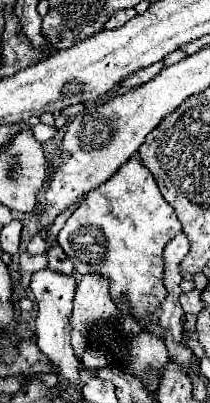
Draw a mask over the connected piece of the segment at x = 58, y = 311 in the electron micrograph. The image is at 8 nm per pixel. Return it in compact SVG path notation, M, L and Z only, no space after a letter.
M49 268L31 274L31 292L33 292L35 300L37 300L37 310L39 310L39 314L37 314L37 330L35 330L37 346L51 360L51 366L55 368L59 378L63 378L67 382L79 380L79 374L83 370L83 366L77 360L77 356L75 356L75 352L71 348L71 342L69 342L69 332L71 332L69 318L71 318L71 308L73 308L75 286L77 286L75 276L59 274L59 272L53 272Z

